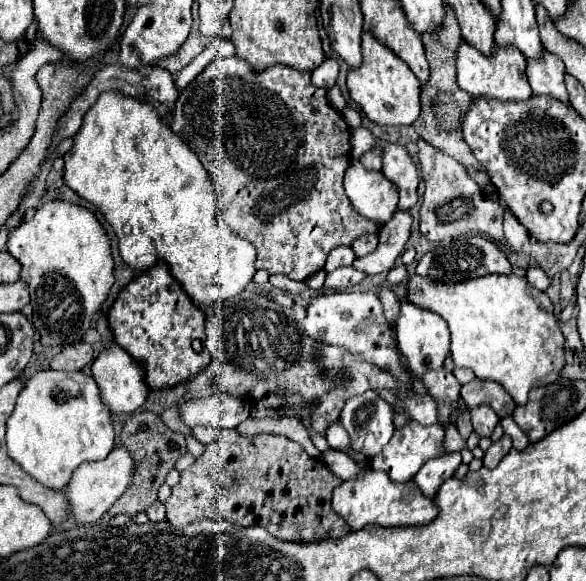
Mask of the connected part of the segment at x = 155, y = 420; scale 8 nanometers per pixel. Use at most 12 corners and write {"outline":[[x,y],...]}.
{"outline":[[134,414],[120,444],[136,470],[108,510],[138,512],[156,502],[166,474],[186,450],[158,414]]}

